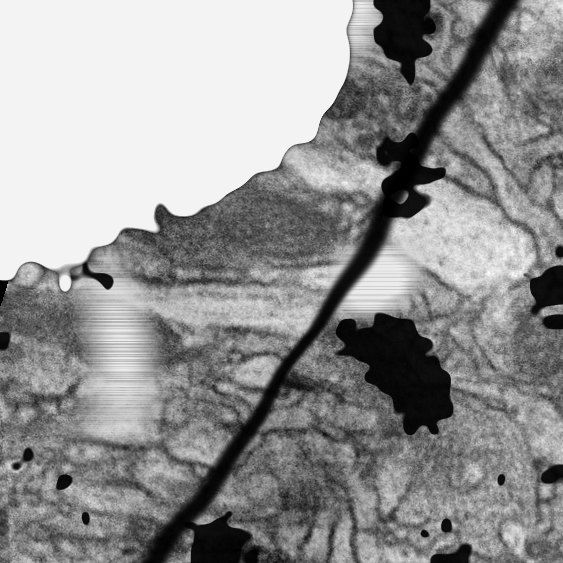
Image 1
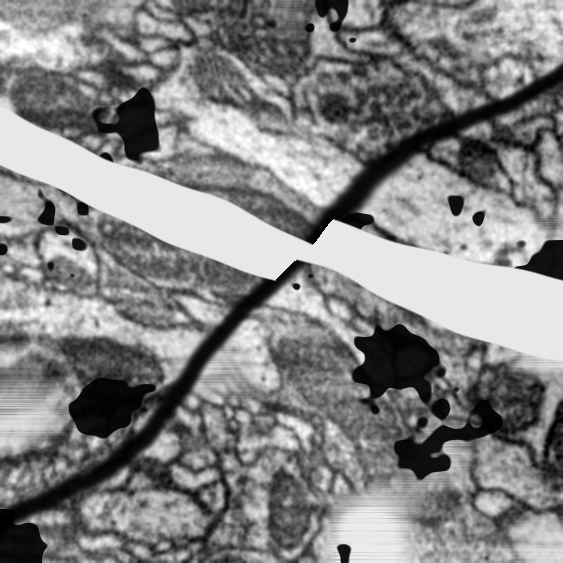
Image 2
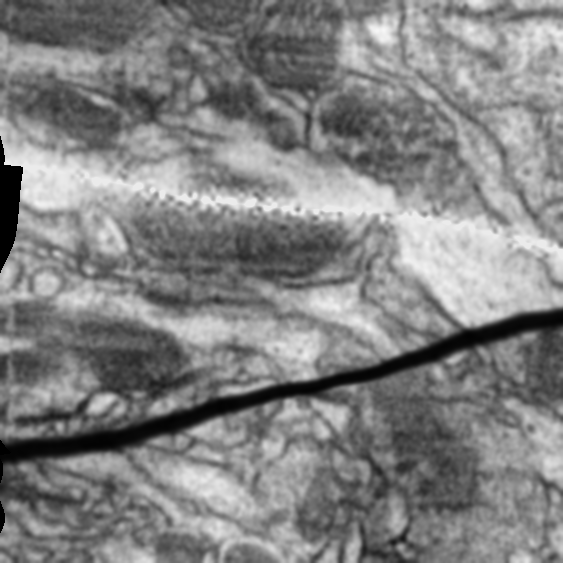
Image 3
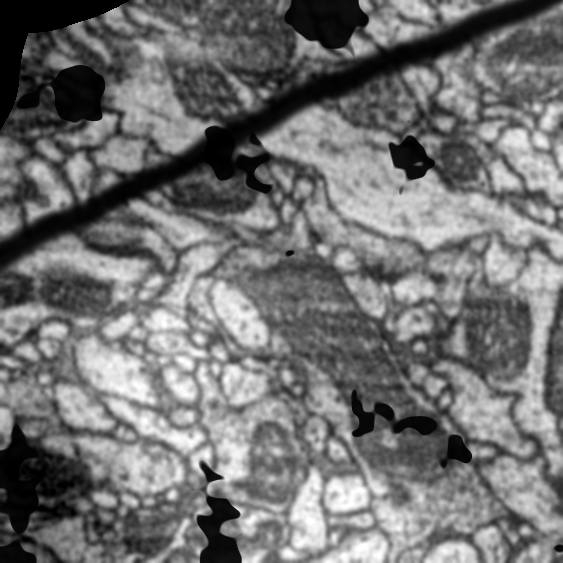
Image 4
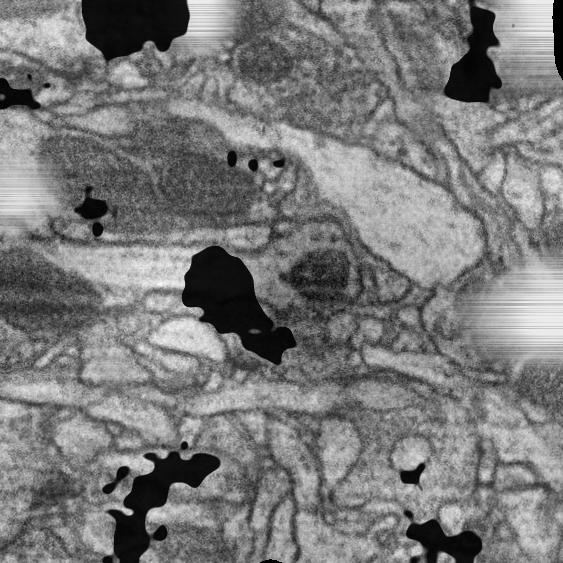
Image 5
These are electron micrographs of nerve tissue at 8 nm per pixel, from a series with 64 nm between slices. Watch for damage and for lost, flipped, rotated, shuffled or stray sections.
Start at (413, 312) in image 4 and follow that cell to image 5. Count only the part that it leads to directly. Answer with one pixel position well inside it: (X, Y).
(368, 329)

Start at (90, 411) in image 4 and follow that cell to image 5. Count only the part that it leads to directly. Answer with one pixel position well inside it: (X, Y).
(79, 438)

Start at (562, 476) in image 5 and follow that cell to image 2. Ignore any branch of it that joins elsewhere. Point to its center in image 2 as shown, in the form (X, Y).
(504, 465)

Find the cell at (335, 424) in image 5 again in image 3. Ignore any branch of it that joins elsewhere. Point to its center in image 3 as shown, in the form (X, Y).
(393, 508)

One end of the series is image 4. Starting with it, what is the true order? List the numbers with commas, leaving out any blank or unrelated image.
4, 2, 3, 1, 5

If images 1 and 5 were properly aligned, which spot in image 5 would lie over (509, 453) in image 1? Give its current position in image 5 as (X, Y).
(452, 437)

